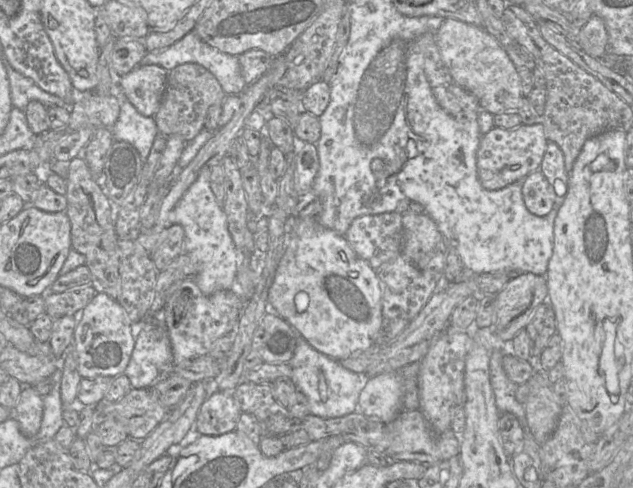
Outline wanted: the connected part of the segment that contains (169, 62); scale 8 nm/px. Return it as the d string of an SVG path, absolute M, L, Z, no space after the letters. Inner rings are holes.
M191 30L180 40L163 50L147 52L139 62L139 65L159 65L167 71L184 63L196 63L209 70L217 79L226 95L241 94L246 88L246 83L241 75L238 56L221 52L202 41L195 30Z

